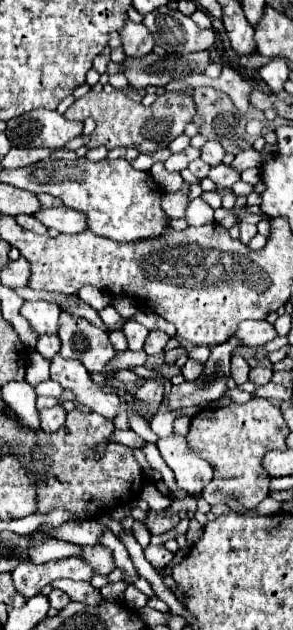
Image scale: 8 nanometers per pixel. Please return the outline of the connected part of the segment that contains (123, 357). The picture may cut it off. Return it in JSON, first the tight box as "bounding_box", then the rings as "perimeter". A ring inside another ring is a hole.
{"bounding_box":[106,349,146,377],"perimeter":[[[126,349],[126,351],[118,353],[118,357],[112,361],[112,367],[108,367],[106,377],[112,377],[114,369],[132,369],[136,365],[144,365],[144,361],[146,361],[146,353],[144,351]]]}

